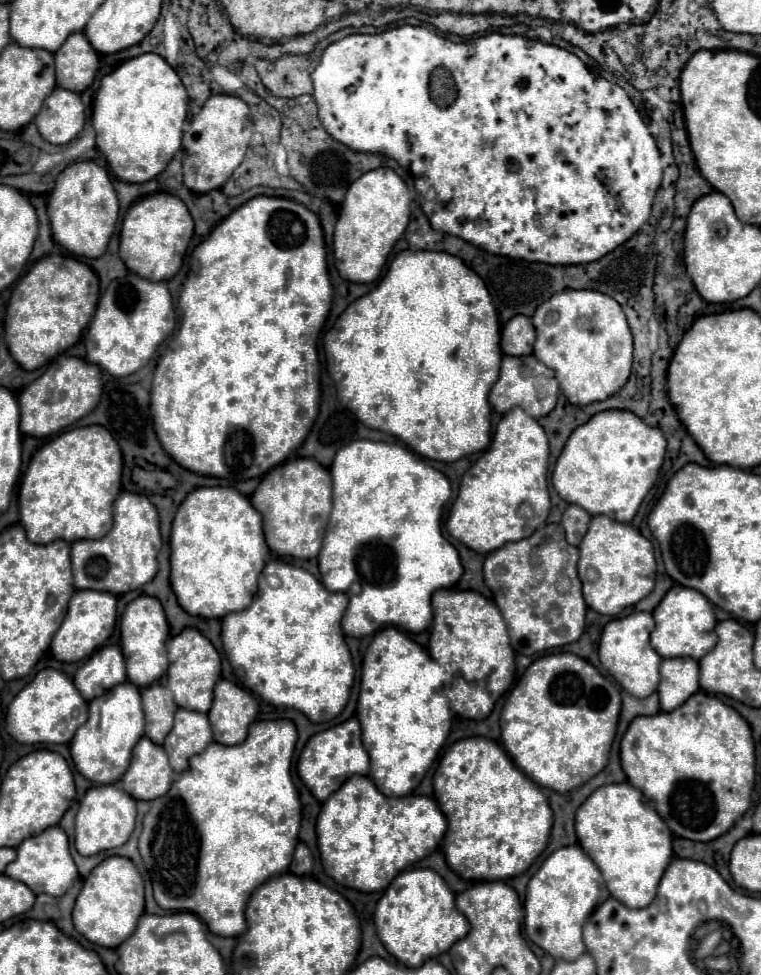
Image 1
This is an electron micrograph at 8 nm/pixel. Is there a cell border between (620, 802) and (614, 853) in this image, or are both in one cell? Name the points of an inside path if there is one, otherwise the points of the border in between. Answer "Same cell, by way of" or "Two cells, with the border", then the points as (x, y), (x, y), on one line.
Same cell, by way of (617, 830)

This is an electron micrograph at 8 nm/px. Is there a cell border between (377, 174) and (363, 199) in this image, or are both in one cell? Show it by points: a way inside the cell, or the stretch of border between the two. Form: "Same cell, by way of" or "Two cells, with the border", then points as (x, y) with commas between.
Same cell, by way of (373, 196)

